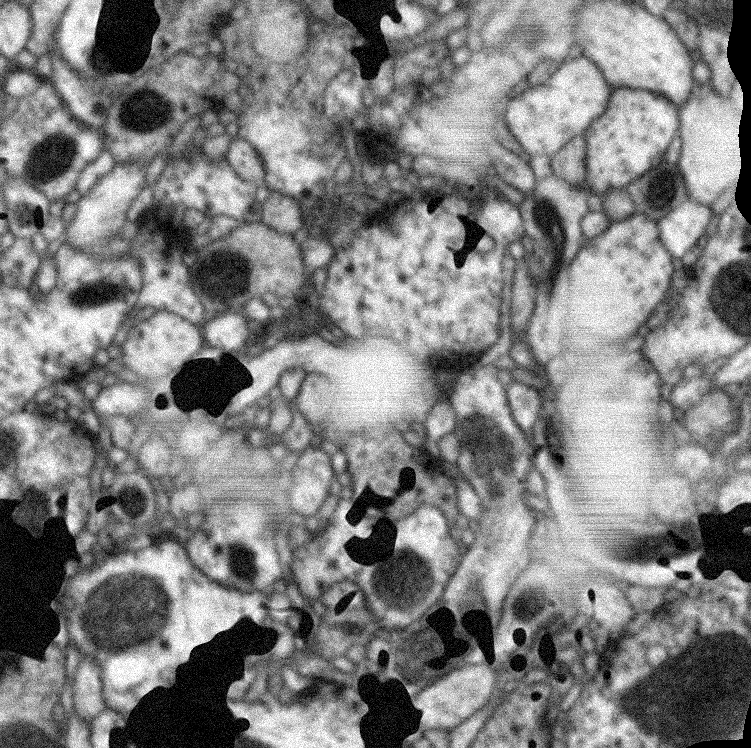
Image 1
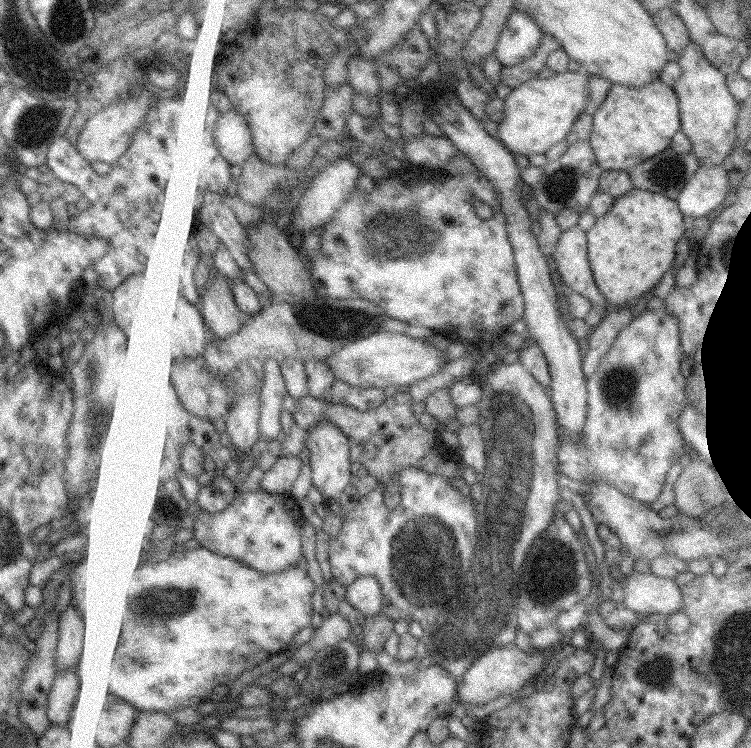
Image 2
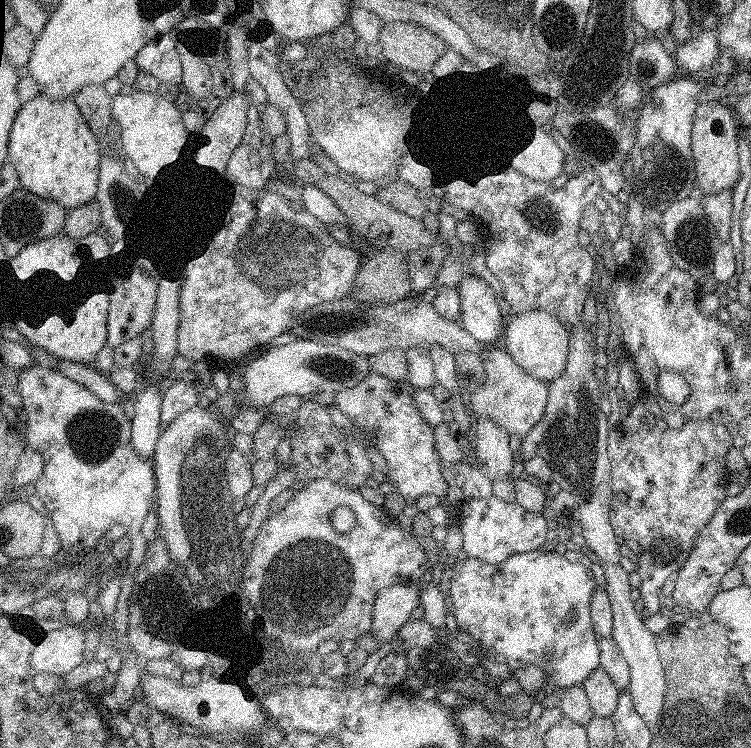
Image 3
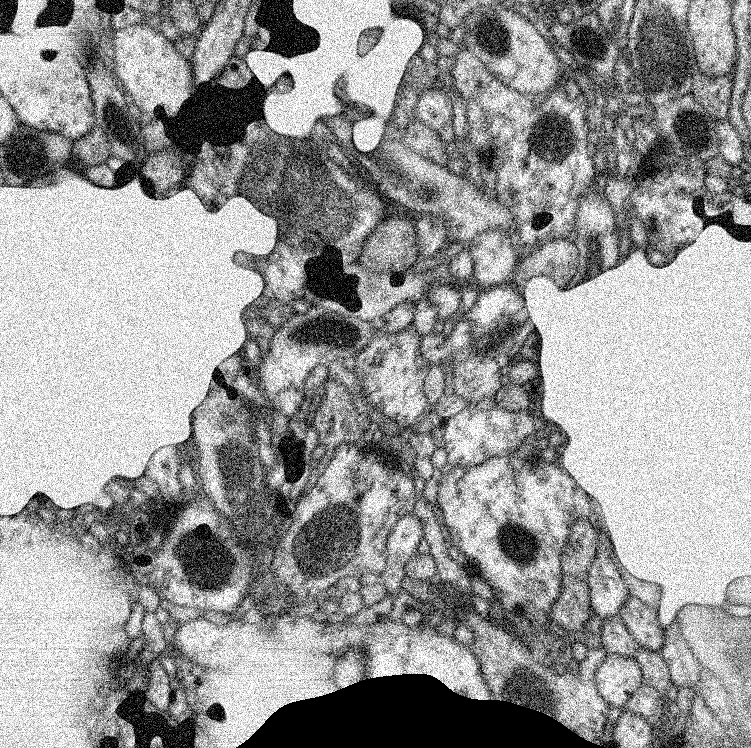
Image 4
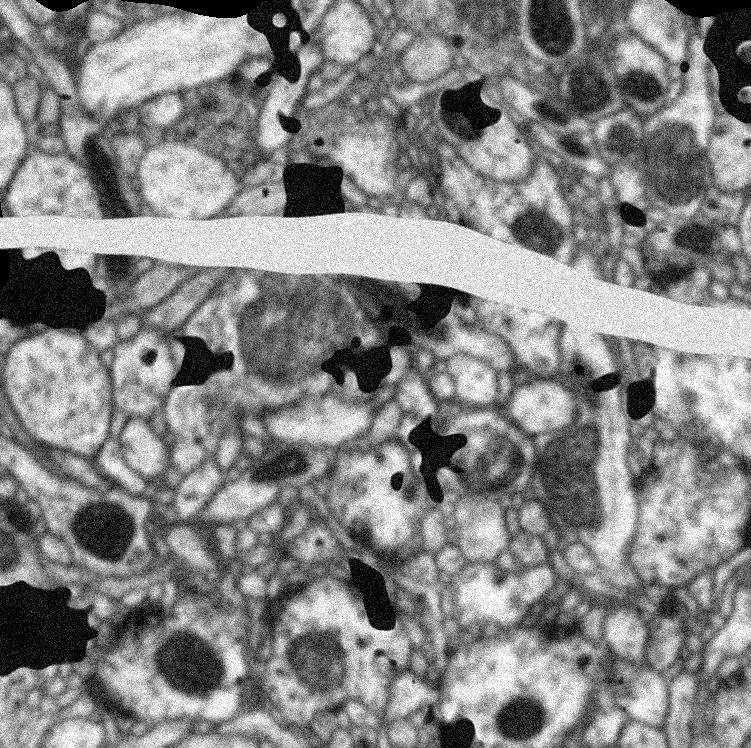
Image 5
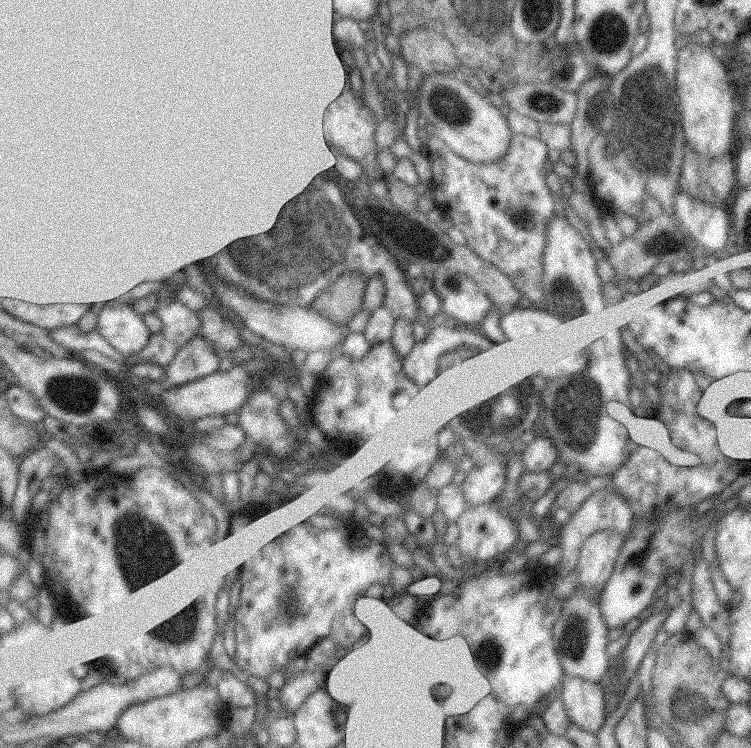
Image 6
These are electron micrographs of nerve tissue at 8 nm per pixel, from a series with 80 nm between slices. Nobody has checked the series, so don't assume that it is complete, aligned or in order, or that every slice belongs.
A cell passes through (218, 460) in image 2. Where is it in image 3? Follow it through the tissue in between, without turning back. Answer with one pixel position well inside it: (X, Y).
(574, 437)

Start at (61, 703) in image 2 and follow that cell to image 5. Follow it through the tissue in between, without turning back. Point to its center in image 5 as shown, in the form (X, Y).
(643, 693)

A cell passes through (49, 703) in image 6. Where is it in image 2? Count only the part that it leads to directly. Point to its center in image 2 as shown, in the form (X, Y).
(644, 594)

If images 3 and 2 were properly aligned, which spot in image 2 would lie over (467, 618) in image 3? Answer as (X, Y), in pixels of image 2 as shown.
(300, 622)

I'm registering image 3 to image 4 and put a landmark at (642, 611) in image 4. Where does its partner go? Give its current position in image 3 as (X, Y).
(602, 675)

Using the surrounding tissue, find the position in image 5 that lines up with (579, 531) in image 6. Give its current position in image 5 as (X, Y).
(592, 591)

